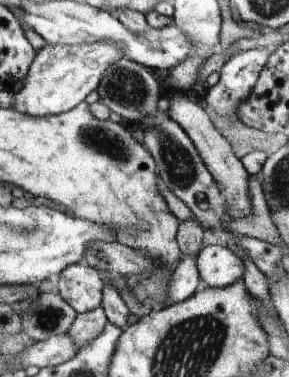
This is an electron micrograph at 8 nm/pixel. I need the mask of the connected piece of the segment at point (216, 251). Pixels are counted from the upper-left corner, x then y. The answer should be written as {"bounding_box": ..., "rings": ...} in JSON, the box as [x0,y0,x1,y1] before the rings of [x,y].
{"bounding_box":[196,246,246,289],"rings":[[[207,246],[196,258],[204,286],[215,289],[233,286],[244,279],[246,265],[241,256],[225,246]]]}

